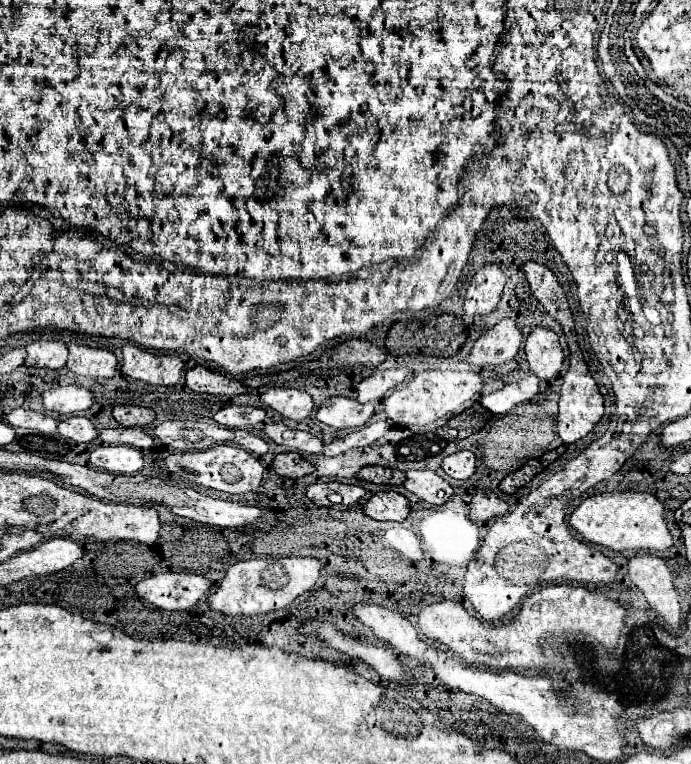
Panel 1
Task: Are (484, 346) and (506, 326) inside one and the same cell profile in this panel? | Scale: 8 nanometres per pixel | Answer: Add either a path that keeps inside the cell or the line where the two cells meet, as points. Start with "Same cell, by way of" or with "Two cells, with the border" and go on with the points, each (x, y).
Same cell, by way of (500, 342)

